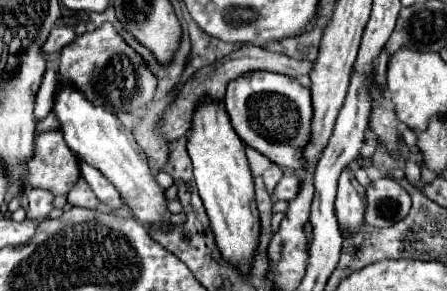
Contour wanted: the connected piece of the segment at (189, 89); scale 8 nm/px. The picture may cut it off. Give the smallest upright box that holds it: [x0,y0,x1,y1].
[161,45,313,141]

